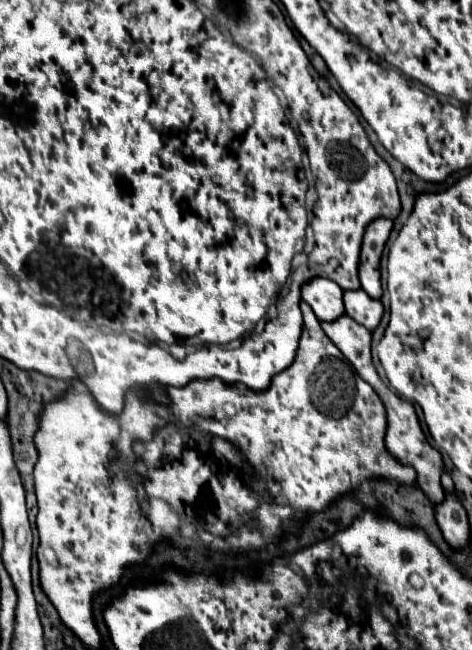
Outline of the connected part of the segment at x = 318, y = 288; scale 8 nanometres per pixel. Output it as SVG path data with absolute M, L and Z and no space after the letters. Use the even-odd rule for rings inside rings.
M313 278L301 288L301 294L321 322L333 322L345 314L343 290L329 278Z

